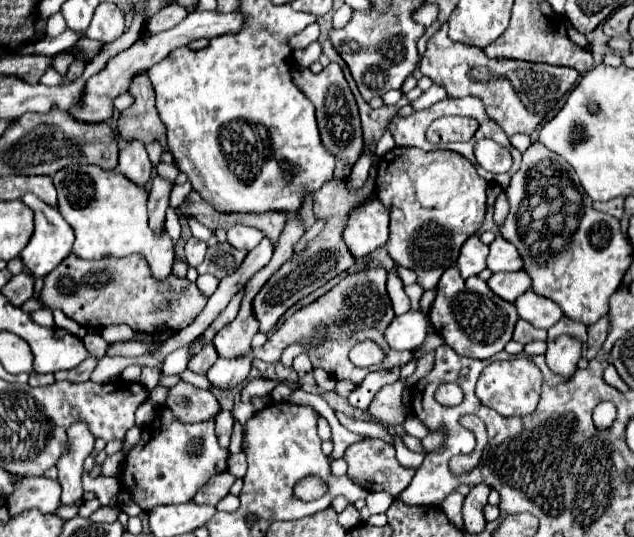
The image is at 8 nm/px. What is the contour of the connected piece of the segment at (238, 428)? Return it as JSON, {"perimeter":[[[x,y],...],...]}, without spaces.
{"perimeter":[[[236,421],[233,428],[233,434],[231,436],[231,442],[228,448],[229,452],[231,454],[241,452],[241,443],[242,443],[242,426],[238,421]]]}

